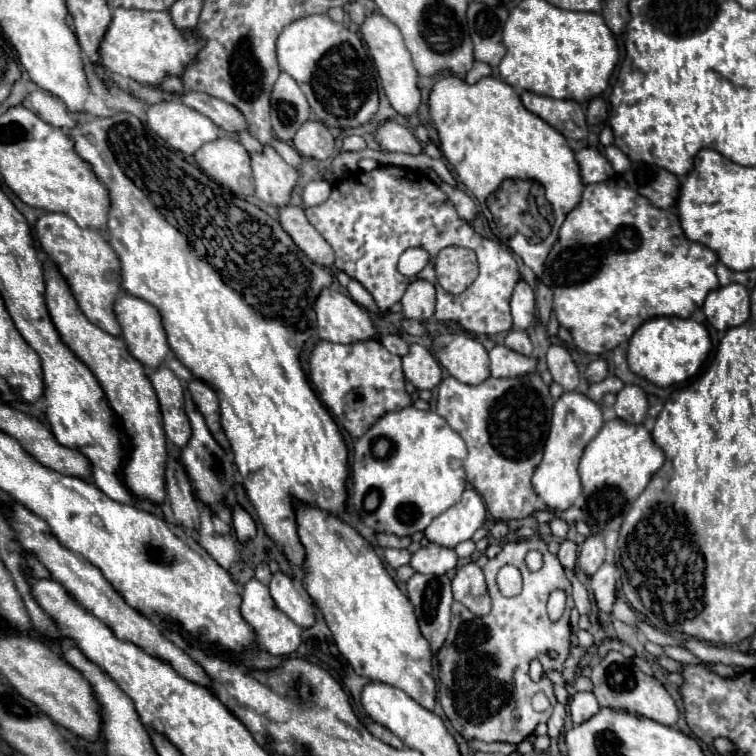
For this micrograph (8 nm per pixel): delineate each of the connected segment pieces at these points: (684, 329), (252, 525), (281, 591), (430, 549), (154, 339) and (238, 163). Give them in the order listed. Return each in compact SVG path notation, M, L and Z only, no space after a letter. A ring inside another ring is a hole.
M654 318L644 322L630 338L628 366L634 374L650 380L652 384L668 388L692 378L708 358L710 348L712 344L704 324L692 318Z
M226 502L226 506L230 506L230 510L232 510L232 528L238 536L238 542L246 544L250 538L256 536L256 522L240 504L228 504Z
M276 572L272 576L270 594L276 606L284 614L288 614L298 626L310 628L314 624L314 606L310 598L304 592L300 592L284 572Z
M430 542L428 546L422 546L416 554L412 554L412 560L410 560L410 566L416 572L436 574L436 576L442 576L448 570L456 568L456 564L458 564L458 554L454 552L454 548L438 546L434 542Z
M122 290L116 298L114 312L116 312L116 318L122 326L122 338L126 340L132 356L138 358L144 366L158 368L164 362L166 352L170 350L168 340L166 340L166 332L162 330L162 316L158 314L158 310L154 310L154 306L150 306L150 302L146 302L142 298L134 298L132 294L126 294Z
M222 136L206 142L194 154L198 166L222 186L228 186L236 196L254 194L254 178L248 150L234 136Z

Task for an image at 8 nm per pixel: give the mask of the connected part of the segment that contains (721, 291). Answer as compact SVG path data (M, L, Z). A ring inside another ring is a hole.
M742 284L712 290L704 302L706 320L716 330L728 330L750 318L750 294Z

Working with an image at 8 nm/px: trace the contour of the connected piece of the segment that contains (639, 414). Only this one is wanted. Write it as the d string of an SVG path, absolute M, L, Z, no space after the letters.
M634 384L624 386L618 392L618 398L614 404L616 416L626 420L628 424L642 424L648 418L648 408L650 408L650 404L648 404L646 392Z

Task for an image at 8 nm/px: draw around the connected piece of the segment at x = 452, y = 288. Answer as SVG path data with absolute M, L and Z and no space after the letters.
M444 248L436 258L436 276L440 286L450 294L466 290L478 274L476 254L466 248Z

